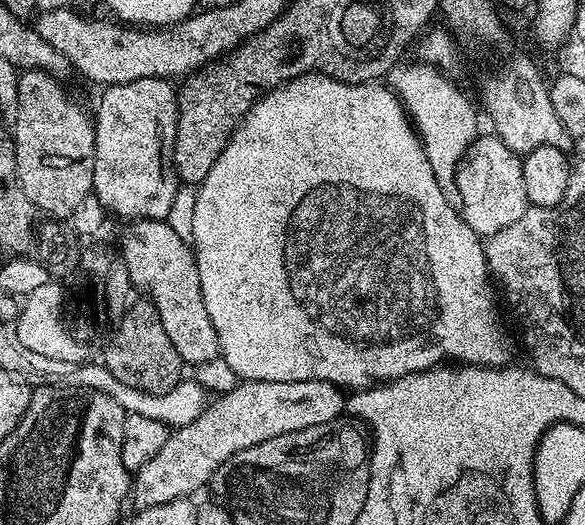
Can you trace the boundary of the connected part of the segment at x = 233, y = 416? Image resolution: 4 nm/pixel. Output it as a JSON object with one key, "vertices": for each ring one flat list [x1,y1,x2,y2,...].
{"vertices":[[239,381,236,384,220,399,214,398,197,421,174,428,165,445,134,472,129,499,136,503,136,508,165,505,165,501,194,496,194,491,202,487,204,490,216,469,229,461,229,457,241,453,241,449,261,445,269,437,309,429,309,425,325,425,325,421,338,419,345,411,344,388,329,381]]}

